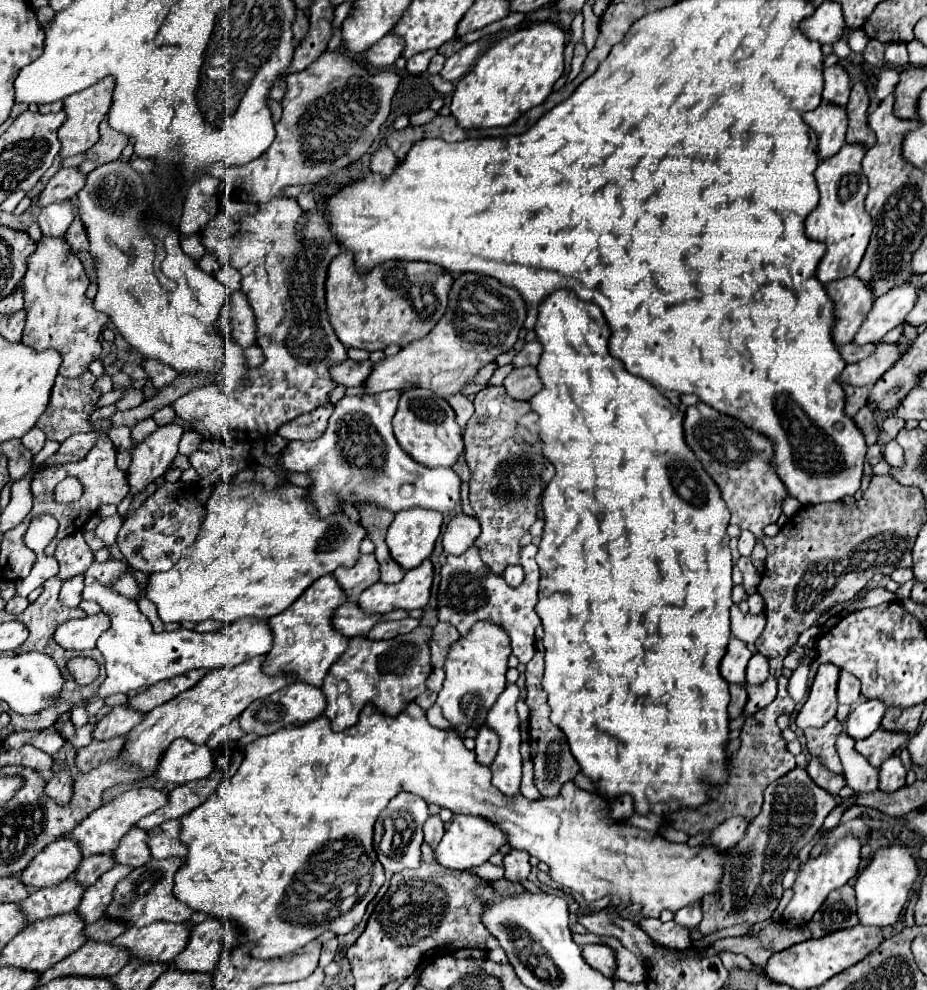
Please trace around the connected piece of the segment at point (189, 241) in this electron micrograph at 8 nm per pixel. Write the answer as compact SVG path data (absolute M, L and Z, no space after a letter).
M200 234L184 237L181 241L181 247L195 261L200 260L206 252L202 243L200 243Z

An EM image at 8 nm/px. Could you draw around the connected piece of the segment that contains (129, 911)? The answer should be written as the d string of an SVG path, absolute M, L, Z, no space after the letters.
M150 859L148 863L144 863L142 867L132 869L114 889L112 893L112 903L108 903L108 909L104 911L104 917L114 919L114 921L122 921L128 927L144 927L156 921L168 921L168 923L184 923L194 911L176 901L172 897L172 887L174 887L174 873L176 869L180 869L182 859L162 859L162 861L154 861Z

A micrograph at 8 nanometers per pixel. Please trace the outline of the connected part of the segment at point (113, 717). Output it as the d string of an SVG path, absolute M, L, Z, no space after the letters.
M120 705L120 707L112 707L94 727L94 733L92 737L96 741L106 741L106 739L112 739L112 737L120 737L120 735L126 735L132 727L136 727L140 721L142 721L142 713L126 707L126 705Z

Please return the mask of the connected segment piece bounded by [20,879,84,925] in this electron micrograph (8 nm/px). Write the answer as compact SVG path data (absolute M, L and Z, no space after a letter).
M66 879L60 885L44 887L44 889L30 893L20 903L20 911L24 913L26 923L30 925L32 921L42 921L48 917L56 917L56 915L74 911L82 899L82 893L84 893L82 885L78 885L72 879Z

